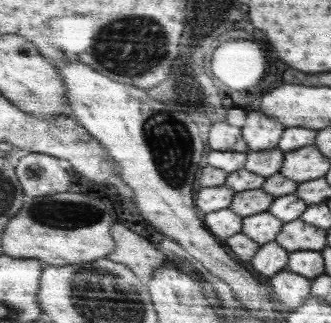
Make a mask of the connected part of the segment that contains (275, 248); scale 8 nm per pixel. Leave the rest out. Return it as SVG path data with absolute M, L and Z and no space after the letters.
M274 240L261 245L249 264L258 274L268 280L275 274L283 272L287 268L289 260L290 252L284 250L284 247Z

